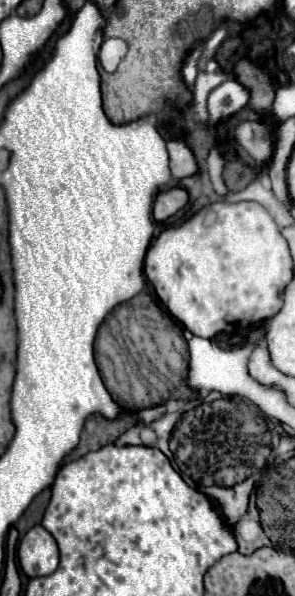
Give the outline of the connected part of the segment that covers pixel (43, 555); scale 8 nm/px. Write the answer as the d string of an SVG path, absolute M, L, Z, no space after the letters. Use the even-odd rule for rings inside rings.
M33 526L19 542L19 564L29 576L49 576L59 564L59 550L55 538L43 528Z

